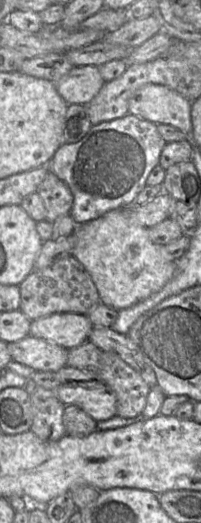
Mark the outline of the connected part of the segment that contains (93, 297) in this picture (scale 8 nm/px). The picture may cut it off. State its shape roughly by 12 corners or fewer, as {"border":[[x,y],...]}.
{"border":[[73,256],[33,270],[20,310],[88,315],[99,292]]}

